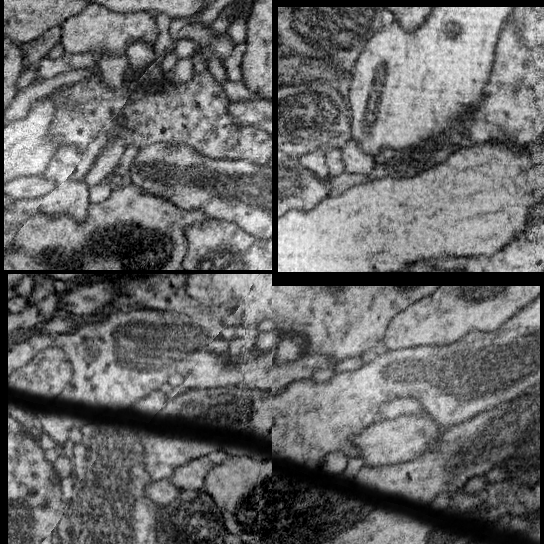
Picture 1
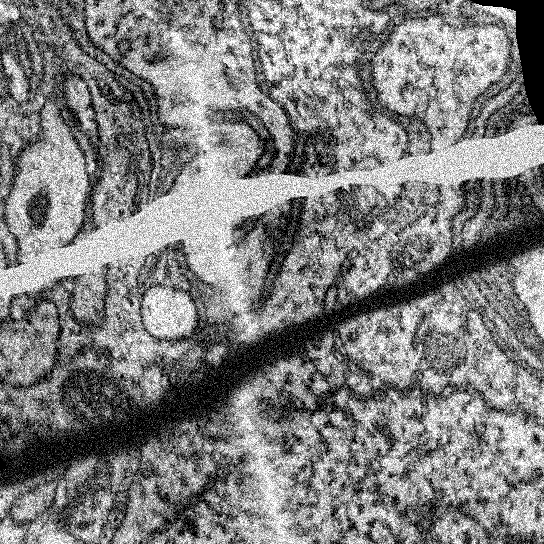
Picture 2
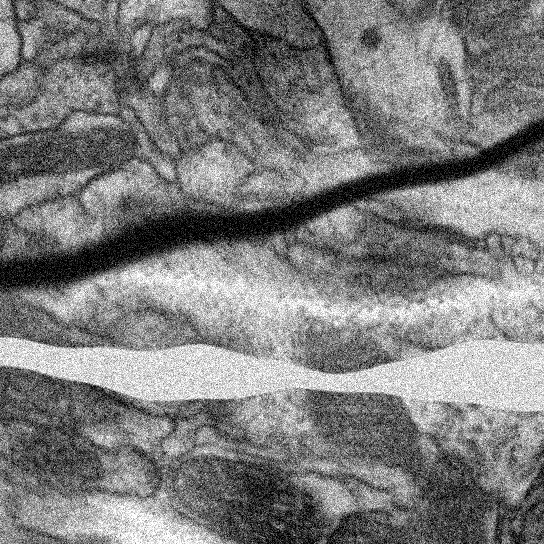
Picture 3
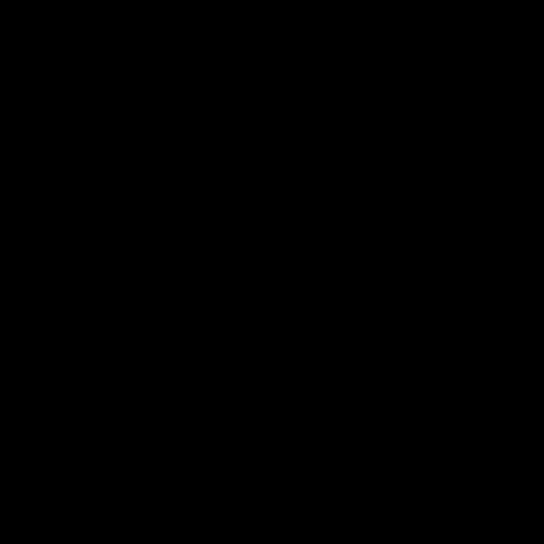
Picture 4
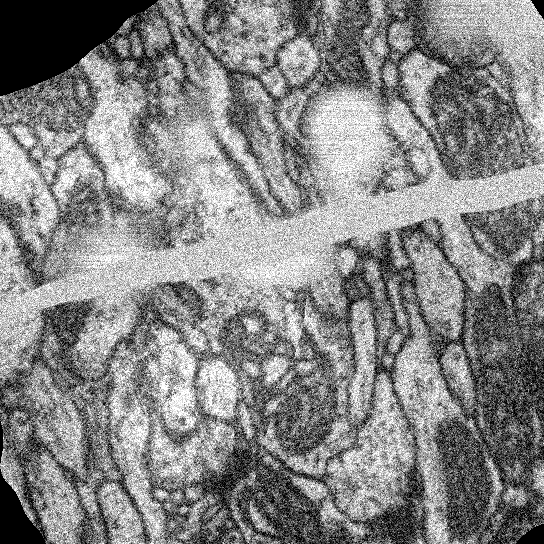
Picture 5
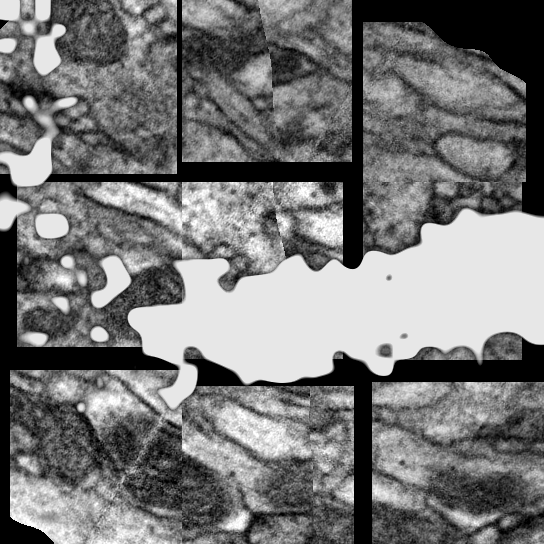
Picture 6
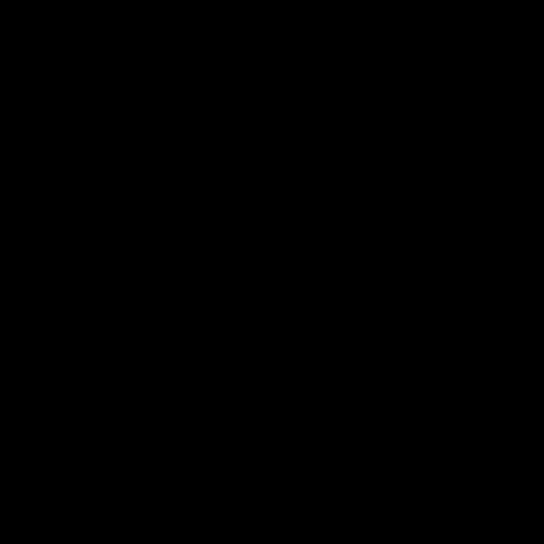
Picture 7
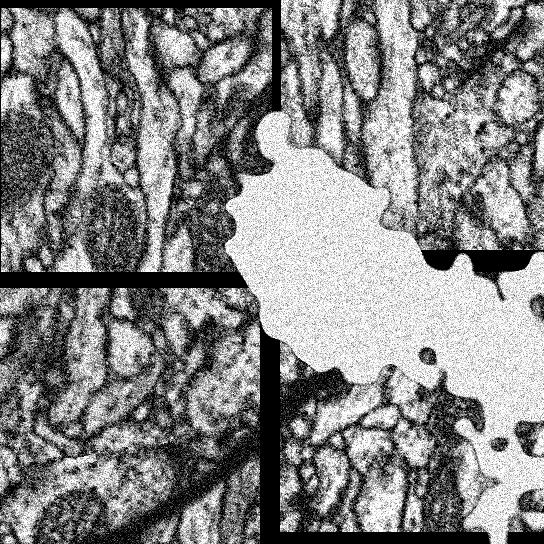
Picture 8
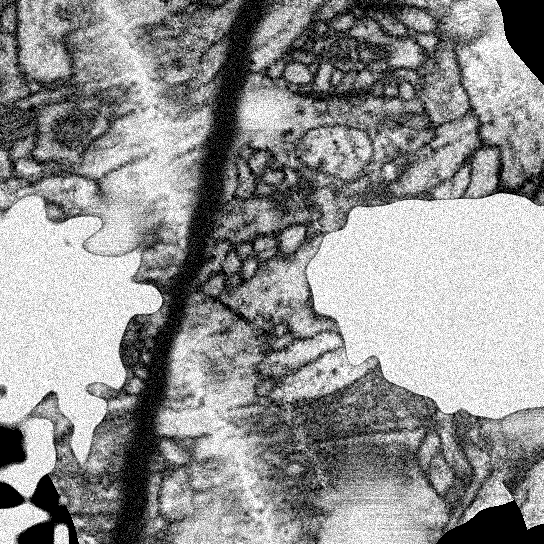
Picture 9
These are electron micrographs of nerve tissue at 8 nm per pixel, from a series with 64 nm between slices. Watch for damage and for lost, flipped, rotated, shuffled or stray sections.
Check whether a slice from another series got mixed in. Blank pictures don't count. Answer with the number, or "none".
2

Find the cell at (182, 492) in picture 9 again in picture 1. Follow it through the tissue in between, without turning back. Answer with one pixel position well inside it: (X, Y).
(192, 476)

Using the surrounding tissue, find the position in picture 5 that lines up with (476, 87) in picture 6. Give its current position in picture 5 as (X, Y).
(50, 518)

